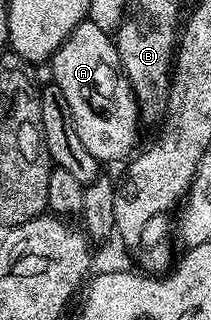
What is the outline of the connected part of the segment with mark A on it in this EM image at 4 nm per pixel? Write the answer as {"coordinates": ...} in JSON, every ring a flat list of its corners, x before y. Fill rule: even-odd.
{"coordinates":[[86,18,81,21,79,26,75,26,73,33,61,43,59,50,53,53,52,64,52,83,57,84,59,90,63,90,63,94,71,106,71,119,75,122,75,130,83,142,83,146,87,146,87,151,99,161,108,162,108,160,121,159,124,161,138,147,138,145,136,146,137,135,141,132,143,121,140,112,137,111,137,99,133,88,121,65,116,39,99,26,95,26,93,20]]}

